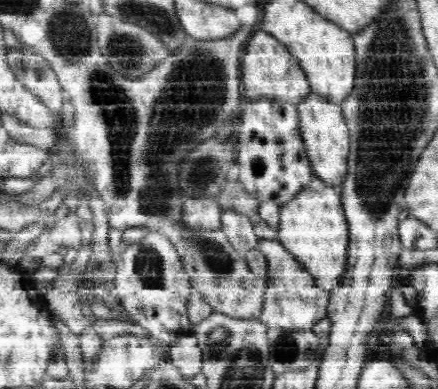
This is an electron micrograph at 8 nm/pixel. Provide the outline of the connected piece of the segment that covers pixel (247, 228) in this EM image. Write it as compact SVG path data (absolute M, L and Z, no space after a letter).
M222 210L220 219L221 229L237 252L243 254L247 250L258 248L259 238L254 233L252 219L232 210Z

